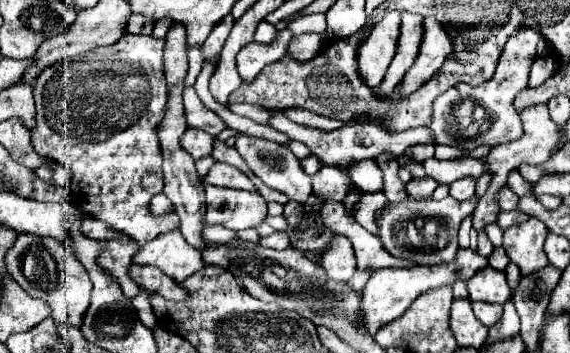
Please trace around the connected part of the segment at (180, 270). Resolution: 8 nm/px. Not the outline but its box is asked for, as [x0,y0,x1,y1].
[133,230,205,282]

